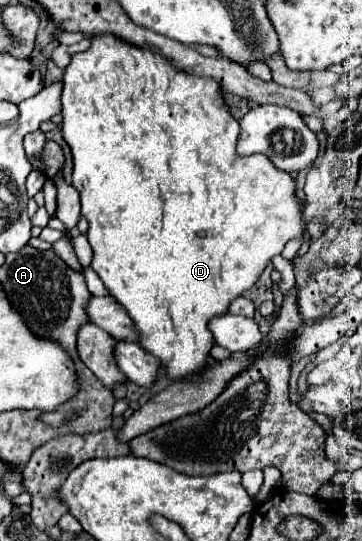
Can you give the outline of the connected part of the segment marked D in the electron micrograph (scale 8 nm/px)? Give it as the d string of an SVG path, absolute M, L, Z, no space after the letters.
M92 36L92 46L86 52L74 54L70 64L64 70L64 92L62 92L62 134L68 142L74 158L74 172L72 172L72 186L80 194L82 216L88 220L88 242L94 250L92 268L104 282L106 290L112 298L116 298L128 318L134 322L140 346L160 360L160 370L176 382L176 380L192 380L196 376L204 376L210 362L210 350L216 344L214 336L208 328L210 320L222 314L228 314L228 306L234 298L242 292L250 290L270 260L282 254L286 242L294 238L306 236L306 222L302 202L296 196L296 182L290 178L288 172L278 170L268 156L254 154L254 156L238 156L236 152L237 138L240 125L224 108L222 90L216 82L206 78L194 78L190 74L182 74L174 70L162 56L150 54L150 50L134 50L134 46L122 46L118 38L98 38Z

